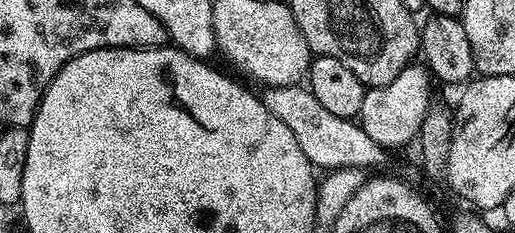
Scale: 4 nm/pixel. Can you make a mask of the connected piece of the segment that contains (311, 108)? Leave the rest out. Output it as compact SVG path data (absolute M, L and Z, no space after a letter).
M303 84L298 85L270 85L263 90L262 100L264 106L290 131L294 139L298 139L298 147L302 147L302 155L310 159L313 167L320 171L331 171L334 169L345 169L346 167L358 167L364 169L368 165L376 165L382 156L382 150L366 131L355 120L338 115L330 115L318 99Z

